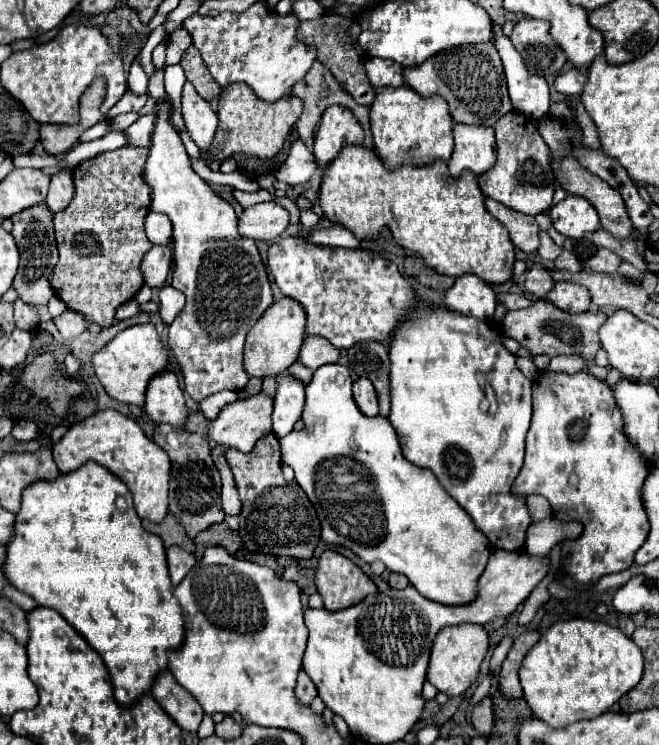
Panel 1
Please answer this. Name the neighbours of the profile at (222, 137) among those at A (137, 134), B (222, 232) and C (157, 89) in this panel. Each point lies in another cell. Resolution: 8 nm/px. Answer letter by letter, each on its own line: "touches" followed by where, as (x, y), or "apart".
A: apart
B: apart
C: apart

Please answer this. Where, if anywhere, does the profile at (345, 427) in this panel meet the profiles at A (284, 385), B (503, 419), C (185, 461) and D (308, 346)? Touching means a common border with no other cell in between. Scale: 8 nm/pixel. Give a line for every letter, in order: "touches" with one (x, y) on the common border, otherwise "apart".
A: touches (304, 403)
B: touches (439, 484)
C: apart
D: touches (325, 364)

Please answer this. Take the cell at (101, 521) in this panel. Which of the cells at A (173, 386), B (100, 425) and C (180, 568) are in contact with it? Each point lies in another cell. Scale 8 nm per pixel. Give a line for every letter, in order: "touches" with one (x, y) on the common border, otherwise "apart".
A: apart
B: touches (115, 476)
C: touches (168, 568)

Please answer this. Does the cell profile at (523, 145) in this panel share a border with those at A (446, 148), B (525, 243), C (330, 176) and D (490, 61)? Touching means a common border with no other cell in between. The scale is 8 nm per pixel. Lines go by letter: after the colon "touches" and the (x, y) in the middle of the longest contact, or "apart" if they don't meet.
A: apart
B: touches (508, 206)
C: touches (479, 187)
D: touches (501, 116)

